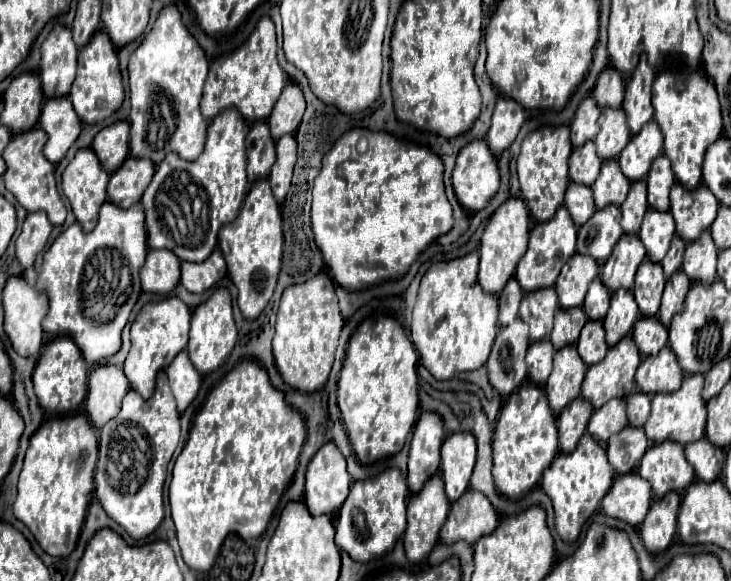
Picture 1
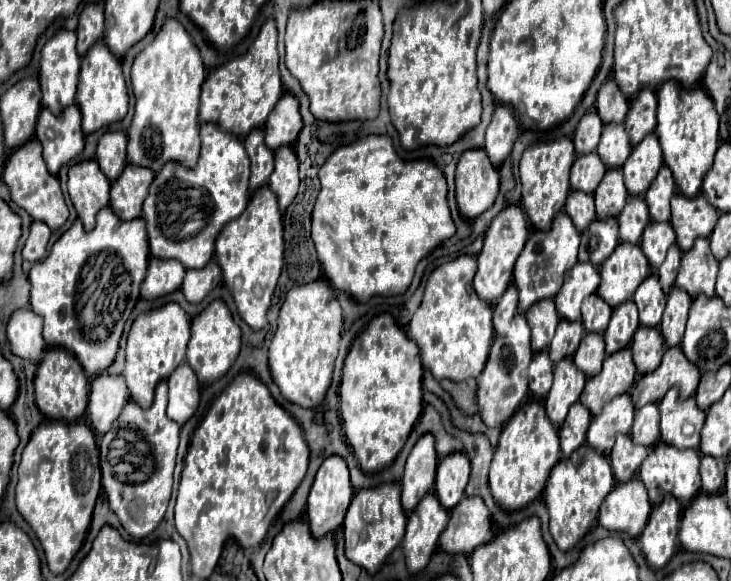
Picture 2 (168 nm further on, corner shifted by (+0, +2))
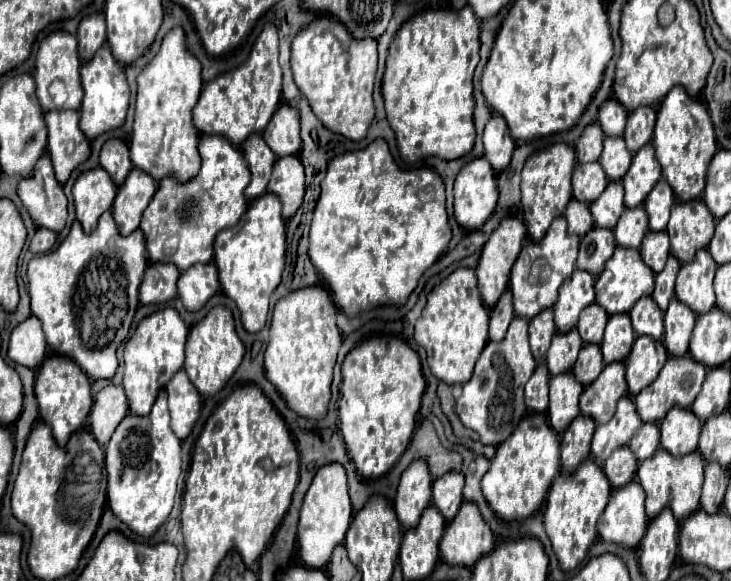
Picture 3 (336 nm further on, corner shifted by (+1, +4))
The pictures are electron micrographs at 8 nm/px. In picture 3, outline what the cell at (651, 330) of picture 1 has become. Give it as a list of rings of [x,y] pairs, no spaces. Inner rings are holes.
[[[638,336],[626,358],[628,392],[638,394],[644,386],[648,386],[658,376],[666,360],[668,354],[660,340],[654,340],[650,336]]]

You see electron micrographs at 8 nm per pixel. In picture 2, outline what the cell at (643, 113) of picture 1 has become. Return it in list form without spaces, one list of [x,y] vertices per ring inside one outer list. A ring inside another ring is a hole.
[[[643,90],[635,100],[631,100],[629,112],[625,116],[625,130],[633,146],[639,144],[647,134],[655,130],[657,126],[655,110],[657,110],[655,90]]]

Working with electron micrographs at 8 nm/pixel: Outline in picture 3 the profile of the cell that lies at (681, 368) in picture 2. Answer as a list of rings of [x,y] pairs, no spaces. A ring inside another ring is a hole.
[[[670,356],[664,368],[660,370],[658,378],[650,386],[646,386],[640,394],[636,394],[634,398],[636,412],[640,414],[642,422],[656,422],[656,420],[662,420],[662,416],[666,416],[666,412],[676,404],[690,408],[702,388],[704,378],[706,378],[706,368],[694,362],[690,356]]]

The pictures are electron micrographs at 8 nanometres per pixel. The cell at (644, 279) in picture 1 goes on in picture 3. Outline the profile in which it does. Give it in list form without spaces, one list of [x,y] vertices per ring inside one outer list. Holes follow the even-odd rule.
[[[642,296],[634,304],[634,308],[630,310],[630,318],[632,318],[632,326],[634,326],[636,334],[652,336],[656,340],[662,338],[662,334],[664,334],[662,310],[658,310],[658,306],[654,306],[654,300],[650,296]]]

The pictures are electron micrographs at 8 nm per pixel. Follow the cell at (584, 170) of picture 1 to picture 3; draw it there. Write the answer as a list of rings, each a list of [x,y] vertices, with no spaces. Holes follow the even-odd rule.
[[[600,162],[578,164],[572,174],[572,194],[582,202],[594,202],[606,188],[608,180]]]

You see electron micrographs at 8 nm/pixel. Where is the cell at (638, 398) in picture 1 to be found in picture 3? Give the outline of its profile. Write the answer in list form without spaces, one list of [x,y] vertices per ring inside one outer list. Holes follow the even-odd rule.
[[[656,422],[642,424],[638,434],[630,440],[630,448],[640,462],[650,458],[658,446],[660,446],[660,428]]]

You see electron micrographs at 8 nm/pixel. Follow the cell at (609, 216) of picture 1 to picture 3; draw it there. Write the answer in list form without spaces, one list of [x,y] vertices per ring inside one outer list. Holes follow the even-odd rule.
[[[594,226],[590,232],[586,232],[580,238],[580,256],[578,256],[578,268],[586,270],[590,274],[600,274],[604,270],[604,264],[610,260],[610,254],[616,248],[616,240],[612,230]]]

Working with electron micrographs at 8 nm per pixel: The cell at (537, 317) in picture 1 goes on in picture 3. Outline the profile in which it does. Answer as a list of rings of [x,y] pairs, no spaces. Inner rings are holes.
[[[550,308],[542,310],[538,316],[530,320],[530,350],[538,362],[544,360],[554,332],[556,332],[556,324]]]

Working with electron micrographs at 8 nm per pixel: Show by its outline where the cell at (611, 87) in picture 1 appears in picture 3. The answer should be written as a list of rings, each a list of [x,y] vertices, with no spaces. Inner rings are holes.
[[[608,98],[598,110],[598,124],[602,126],[606,136],[622,136],[626,118],[628,118],[626,108],[622,108],[622,104],[618,104],[618,100],[614,98]]]

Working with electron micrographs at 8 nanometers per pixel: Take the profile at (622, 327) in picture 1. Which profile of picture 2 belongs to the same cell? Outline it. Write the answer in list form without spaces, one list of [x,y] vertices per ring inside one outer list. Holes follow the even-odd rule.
[[[631,300],[623,302],[619,308],[613,310],[609,326],[603,334],[605,352],[613,354],[613,352],[619,352],[619,350],[627,348],[629,342],[633,340],[633,334],[635,334],[637,328],[639,328],[639,318],[637,318],[635,304]]]

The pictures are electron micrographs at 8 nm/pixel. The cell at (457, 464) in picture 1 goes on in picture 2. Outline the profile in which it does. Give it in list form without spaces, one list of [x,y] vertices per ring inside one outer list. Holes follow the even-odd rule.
[[[465,454],[447,456],[439,462],[435,478],[435,496],[447,510],[457,506],[457,502],[463,498],[467,480],[469,480],[469,460]]]

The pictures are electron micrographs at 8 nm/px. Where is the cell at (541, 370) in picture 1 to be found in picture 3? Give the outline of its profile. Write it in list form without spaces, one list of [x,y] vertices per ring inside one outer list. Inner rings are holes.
[[[538,364],[532,378],[526,384],[526,406],[534,412],[546,412],[548,408],[548,382],[550,372],[546,370],[546,364]]]

